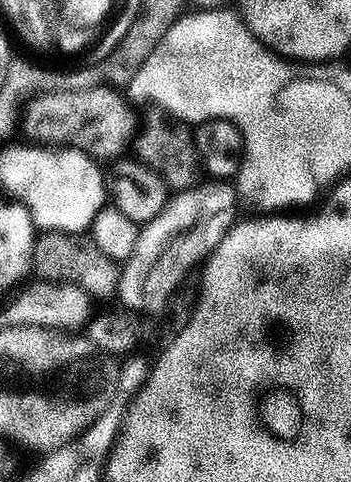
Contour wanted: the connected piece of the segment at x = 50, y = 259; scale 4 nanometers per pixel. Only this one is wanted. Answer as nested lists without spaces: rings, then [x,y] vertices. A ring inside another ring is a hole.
[[[48,230],[40,233],[35,240],[35,250],[31,254],[33,270],[40,279],[48,282],[64,282],[81,288],[84,293],[95,298],[107,298],[116,293],[119,286],[120,267],[86,233],[70,234],[64,230]]]

